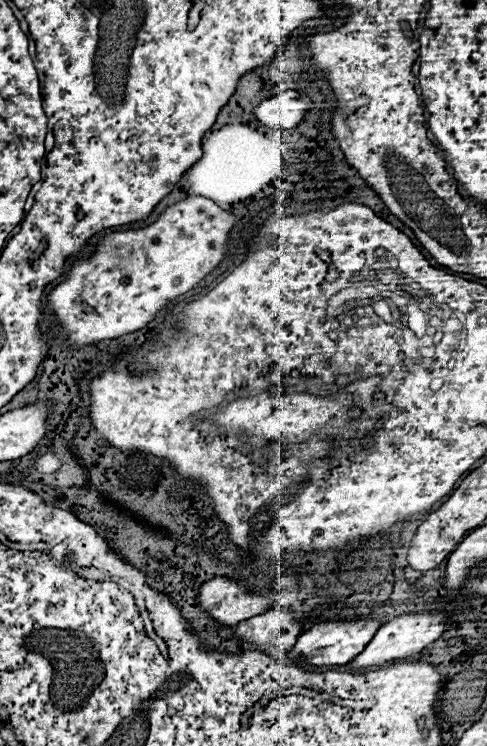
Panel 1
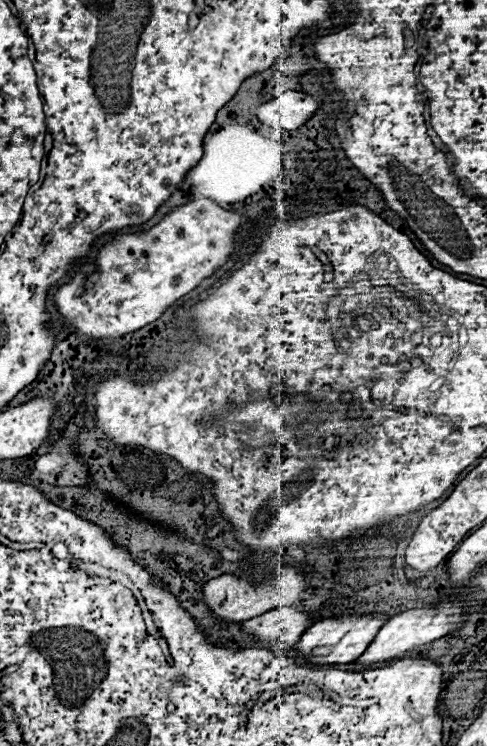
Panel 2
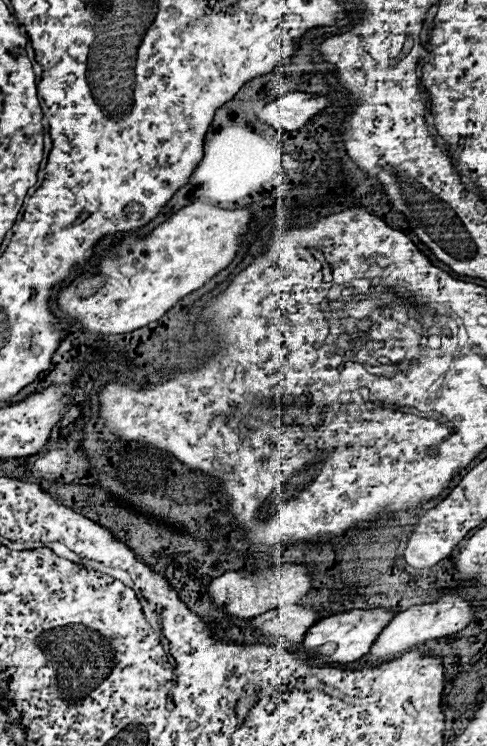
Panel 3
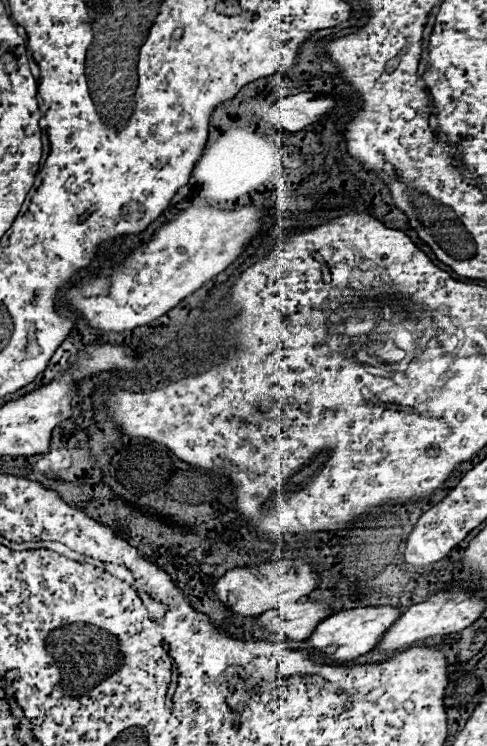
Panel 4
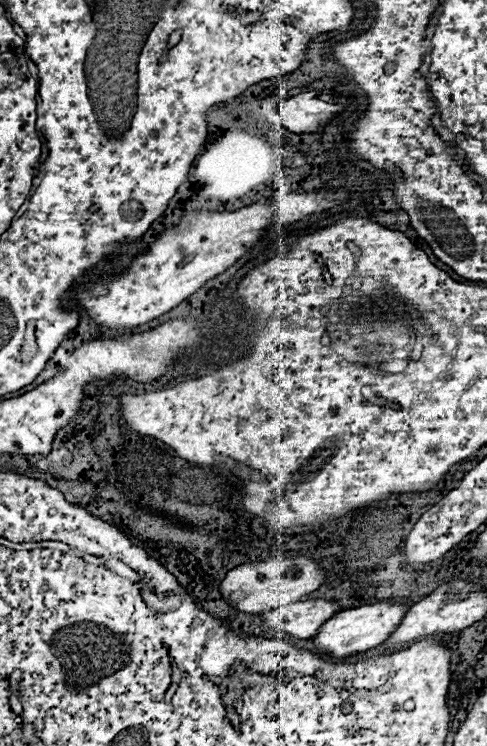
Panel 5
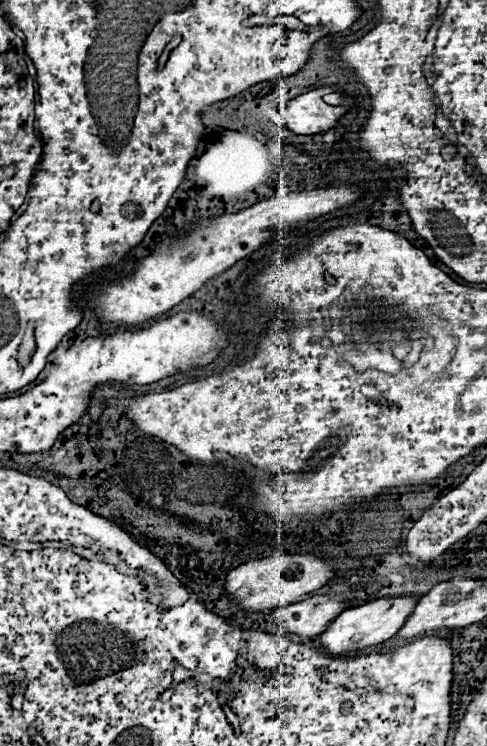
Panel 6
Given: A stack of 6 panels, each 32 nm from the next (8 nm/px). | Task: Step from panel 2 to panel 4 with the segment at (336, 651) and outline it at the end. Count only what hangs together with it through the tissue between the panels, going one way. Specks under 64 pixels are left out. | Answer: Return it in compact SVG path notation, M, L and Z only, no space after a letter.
M392 606L352 608L352 610L336 612L330 618L322 620L322 624L318 624L318 628L314 628L314 632L306 638L308 650L312 654L316 654L316 658L320 658L324 662L356 660L358 656L368 654L374 648L374 644L378 644L378 640L382 638L382 632L386 632L386 628L390 624L394 624L394 618L400 616L400 614L402 614L402 610L392 608Z

